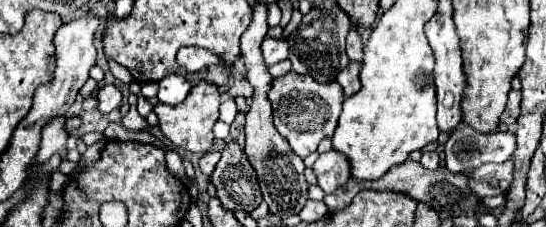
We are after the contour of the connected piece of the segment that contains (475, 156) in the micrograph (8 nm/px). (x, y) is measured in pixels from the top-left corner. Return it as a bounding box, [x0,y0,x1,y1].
[446,127,516,173]

